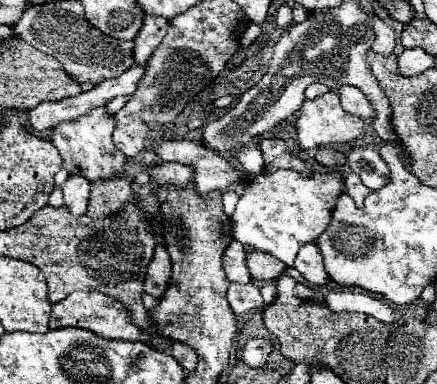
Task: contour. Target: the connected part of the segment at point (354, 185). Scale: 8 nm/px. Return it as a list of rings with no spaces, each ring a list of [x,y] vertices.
[[[351,172],[345,179],[346,194],[354,198],[356,206],[362,206],[364,198],[370,194],[368,188],[364,188],[364,184],[360,182],[360,178],[356,173]]]

